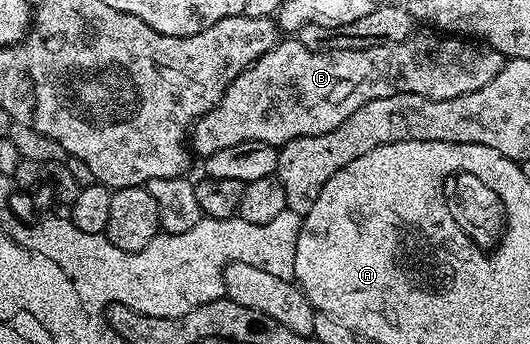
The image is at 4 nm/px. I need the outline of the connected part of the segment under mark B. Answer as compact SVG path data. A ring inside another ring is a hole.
M414 33L409 38L398 43L380 43L374 47L355 49L354 51L351 49L312 51L311 49L307 49L307 45L300 43L296 37L282 38L271 50L263 53L263 57L255 60L252 67L248 67L239 77L235 77L235 81L231 81L231 85L225 90L223 97L213 106L213 109L194 123L191 132L192 150L196 154L198 151L198 156L204 157L215 153L219 149L227 149L227 145L239 145L243 141L263 141L279 149L287 141L295 141L299 137L311 137L319 133L331 133L331 129L335 129L340 123L347 121L347 117L351 117L351 113L355 113L355 109L359 109L359 105L367 105L367 101L375 101L379 97L395 97L399 93L415 93L419 97L427 97L435 101L447 101L451 97L463 97L463 93L475 93L475 89L483 89L483 85L487 85L487 81L493 80L503 69L503 65L507 61L504 55L499 54L495 49L491 49L486 43L470 41L464 37L450 37L445 33L425 34L429 35Z

